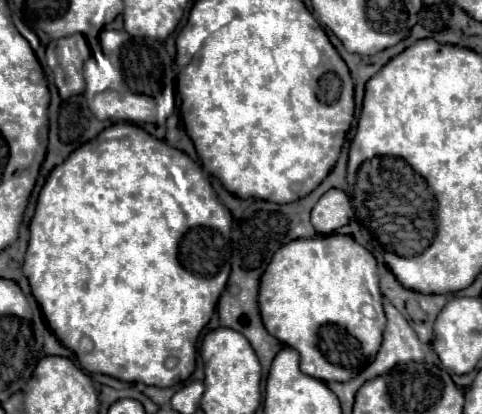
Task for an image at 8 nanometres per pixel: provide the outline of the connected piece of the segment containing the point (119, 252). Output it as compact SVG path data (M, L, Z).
M112 124L94 140L90 140L90 144L82 144L82 148L74 150L46 178L46 184L38 196L34 218L30 222L30 244L26 250L24 274L50 330L66 348L70 348L78 356L84 370L108 374L122 382L144 382L162 388L174 386L188 380L188 376L194 372L198 336L210 322L216 302L226 286L230 274L230 226L230 210L218 200L218 196L214 202L214 190L208 176L190 156L186 156L178 148L172 148L164 140L150 136L146 130L134 124Z

